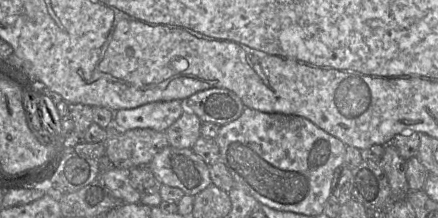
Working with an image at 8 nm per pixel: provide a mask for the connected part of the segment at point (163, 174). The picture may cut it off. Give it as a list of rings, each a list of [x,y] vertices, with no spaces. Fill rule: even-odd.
[[[168,145],[154,156],[148,166],[162,184],[177,187],[193,197],[212,183],[209,166],[189,148]]]

